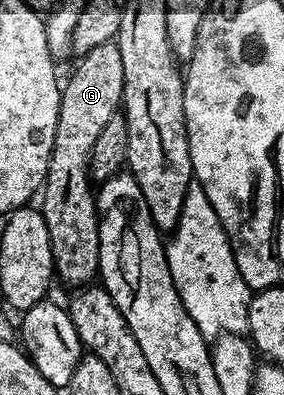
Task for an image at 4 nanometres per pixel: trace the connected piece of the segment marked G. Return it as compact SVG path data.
M114 41L97 44L93 52L82 55L78 59L79 67L71 74L71 79L64 81L59 96L59 119L55 133L55 147L49 160L47 180L41 190L41 209L47 221L51 237L51 251L55 257L54 273L71 288L82 288L96 281L99 272L99 207L97 194L93 189L91 177L91 149L101 136L101 128L109 124L109 120L120 109L123 101L123 81L125 67L121 64L121 52Z

